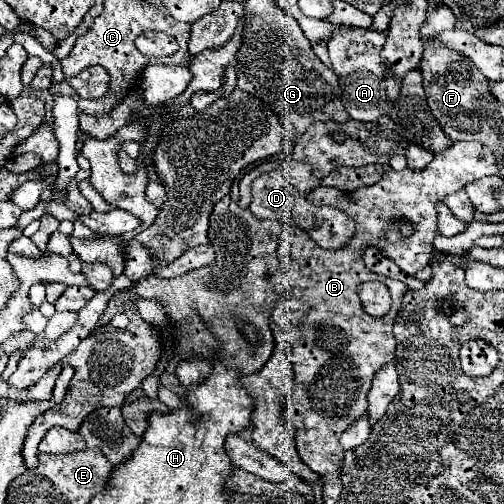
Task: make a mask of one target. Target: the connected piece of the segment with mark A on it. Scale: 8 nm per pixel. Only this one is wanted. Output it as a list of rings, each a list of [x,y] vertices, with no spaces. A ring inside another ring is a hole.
[[[337,27],[333,39],[329,41],[331,69],[341,81],[343,105],[347,113],[357,121],[377,121],[381,115],[387,115],[401,89],[401,85],[395,83],[395,77],[381,67],[379,53],[383,41],[385,35],[379,31],[355,29],[355,27]]]

